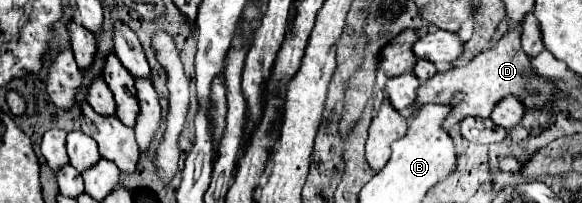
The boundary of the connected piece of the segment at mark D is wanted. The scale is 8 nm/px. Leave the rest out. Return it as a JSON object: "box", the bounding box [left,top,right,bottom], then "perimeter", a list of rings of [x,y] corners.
{"box":[417,29,559,127],"perimeter":[[[509,29],[491,49],[479,53],[465,67],[455,67],[447,73],[437,73],[429,81],[425,81],[417,93],[417,107],[423,103],[447,103],[455,91],[463,91],[465,101],[449,113],[449,119],[443,123],[445,127],[453,127],[465,117],[489,117],[493,107],[509,95],[513,95],[527,109],[533,109],[533,111],[551,107],[559,97],[557,85],[551,79],[539,77],[533,71],[531,55],[527,55],[521,49],[521,31],[513,31],[513,29]]]}

